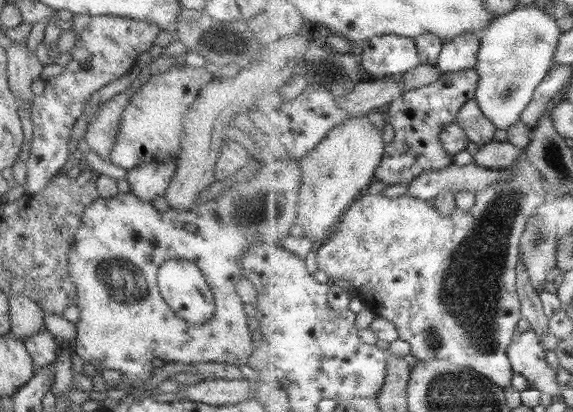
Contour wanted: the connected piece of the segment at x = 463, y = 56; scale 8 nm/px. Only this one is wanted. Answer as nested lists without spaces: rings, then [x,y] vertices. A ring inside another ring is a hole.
[[[482,33],[460,36],[444,45],[437,67],[444,72],[460,72],[468,68],[477,68]]]

